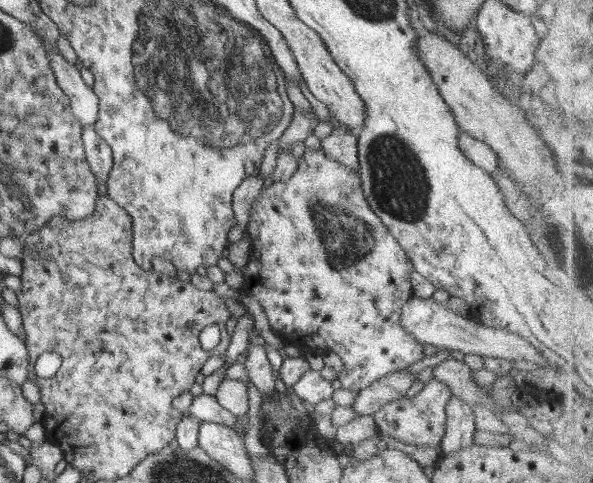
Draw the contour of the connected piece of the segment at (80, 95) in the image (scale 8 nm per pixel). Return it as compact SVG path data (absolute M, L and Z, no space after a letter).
M43 40L41 45L48 53L59 87L69 96L72 113L82 123L82 127L94 126L99 113L97 94L85 84L75 64L67 61L58 50L47 46Z

